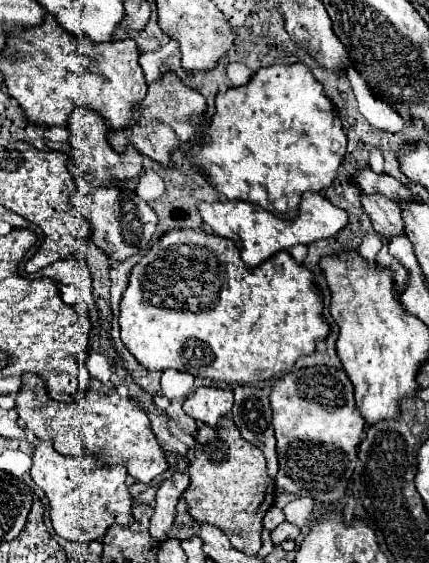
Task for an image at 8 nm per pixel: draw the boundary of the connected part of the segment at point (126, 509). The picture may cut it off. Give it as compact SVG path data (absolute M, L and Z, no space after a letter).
M41 441L39 445L35 445L33 449L33 467L31 467L31 477L35 481L35 485L39 485L51 505L51 523L53 529L59 537L69 539L69 541L77 541L77 543L91 543L97 539L103 539L103 535L107 533L107 529L117 523L117 525L129 525L133 523L133 515L131 515L131 495L127 491L127 469L123 465L101 465L97 459L93 457L85 457L85 471L79 465L79 457L67 457L61 455L53 449L51 441Z

